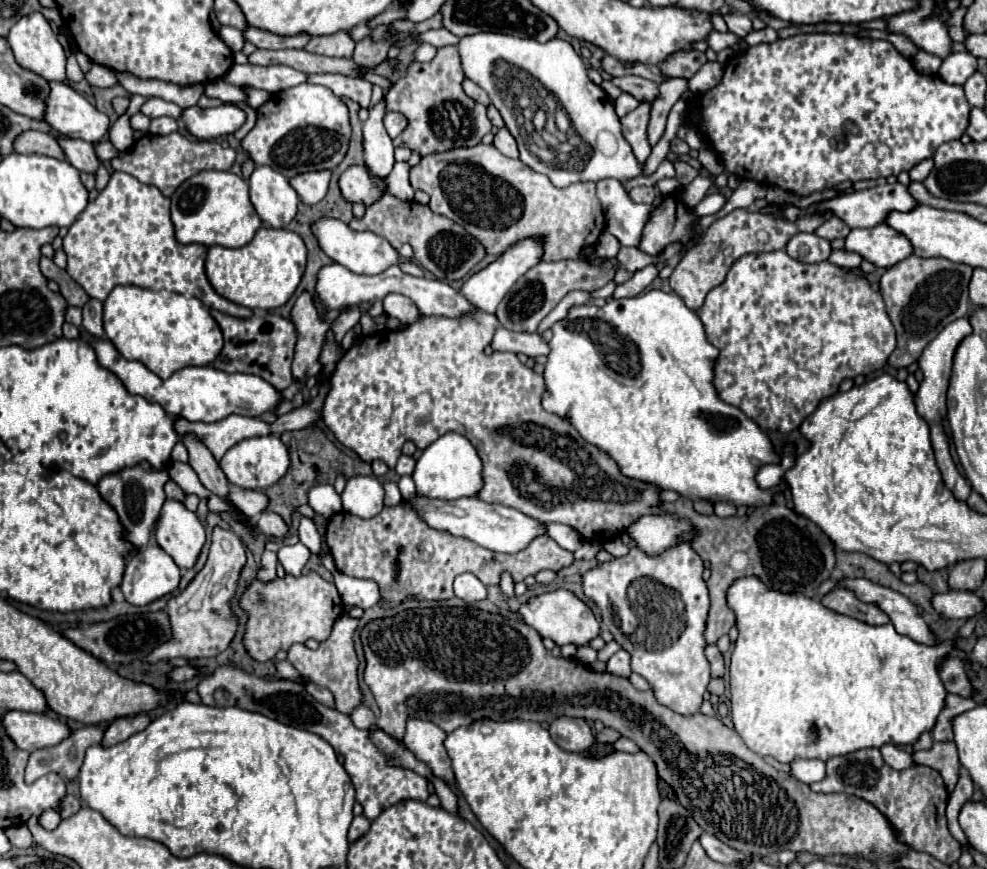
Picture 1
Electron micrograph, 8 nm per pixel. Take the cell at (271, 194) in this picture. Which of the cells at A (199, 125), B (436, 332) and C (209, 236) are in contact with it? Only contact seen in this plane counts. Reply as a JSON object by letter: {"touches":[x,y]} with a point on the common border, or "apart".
{"A":"apart","B":"apart","C":{"touches":[253,205]}}

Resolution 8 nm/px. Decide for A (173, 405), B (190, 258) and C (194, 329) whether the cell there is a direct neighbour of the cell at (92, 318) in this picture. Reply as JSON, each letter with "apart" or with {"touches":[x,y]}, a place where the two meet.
{"A":{"touches":[91,333]},"B":{"touches":[96,298]},"C":{"touches":[102,319]}}

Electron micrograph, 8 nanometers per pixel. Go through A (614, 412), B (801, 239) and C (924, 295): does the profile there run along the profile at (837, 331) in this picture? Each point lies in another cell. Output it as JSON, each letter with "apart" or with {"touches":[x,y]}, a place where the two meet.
{"A":{"touches":[714,376]},"B":{"touches":[803,261]},"C":{"touches":[891,322]}}

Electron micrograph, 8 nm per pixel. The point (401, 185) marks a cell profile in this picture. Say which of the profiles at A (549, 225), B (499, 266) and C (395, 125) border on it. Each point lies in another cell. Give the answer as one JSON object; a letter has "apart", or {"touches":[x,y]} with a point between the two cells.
{"A":{"touches":[409,180]},"B":"apart","C":"apart"}

